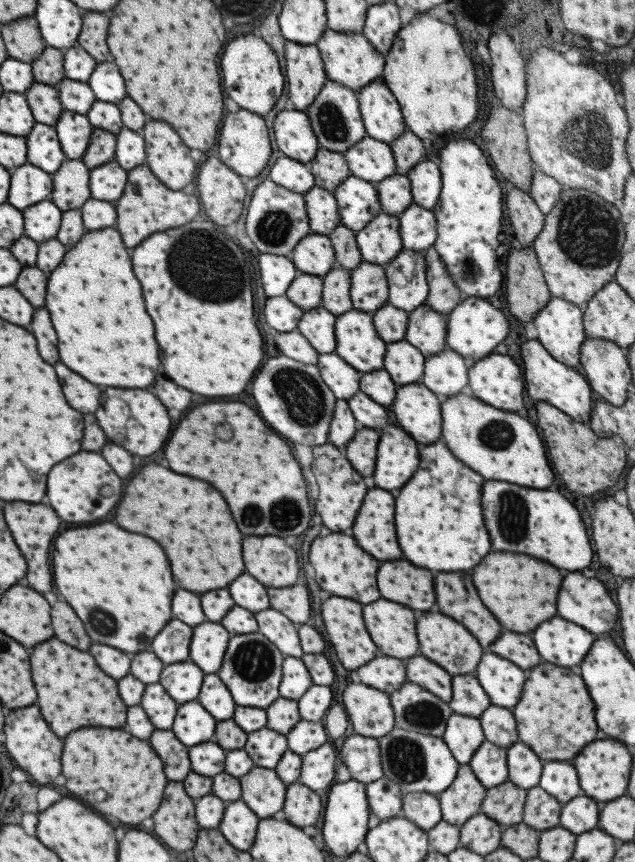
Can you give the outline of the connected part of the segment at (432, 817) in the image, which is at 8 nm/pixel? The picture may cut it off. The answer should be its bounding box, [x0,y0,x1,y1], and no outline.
[400,792,441,831]

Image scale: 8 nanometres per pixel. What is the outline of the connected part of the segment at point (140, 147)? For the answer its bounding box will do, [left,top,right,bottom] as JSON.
[114,126,144,171]

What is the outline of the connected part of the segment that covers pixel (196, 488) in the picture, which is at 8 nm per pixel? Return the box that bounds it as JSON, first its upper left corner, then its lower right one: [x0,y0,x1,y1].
[115,464,243,592]

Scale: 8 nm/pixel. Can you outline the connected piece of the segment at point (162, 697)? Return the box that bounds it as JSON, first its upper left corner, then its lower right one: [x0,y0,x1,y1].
[139,684,178,730]

